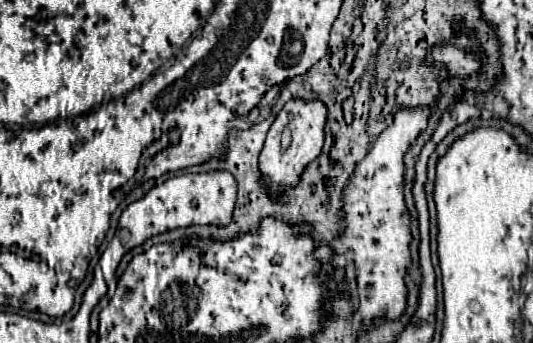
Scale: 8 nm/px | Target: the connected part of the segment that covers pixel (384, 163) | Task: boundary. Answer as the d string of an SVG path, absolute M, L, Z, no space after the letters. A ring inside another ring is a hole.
M399 110L393 124L381 132L369 154L359 162L351 184L345 188L345 234L335 238L335 264L339 270L335 278L341 278L345 266L353 262L357 276L359 308L357 314L365 324L373 324L373 318L385 314L389 318L399 318L405 310L407 288L403 282L405 268L409 266L409 218L405 214L403 200L403 154L417 134L427 126L429 110Z

